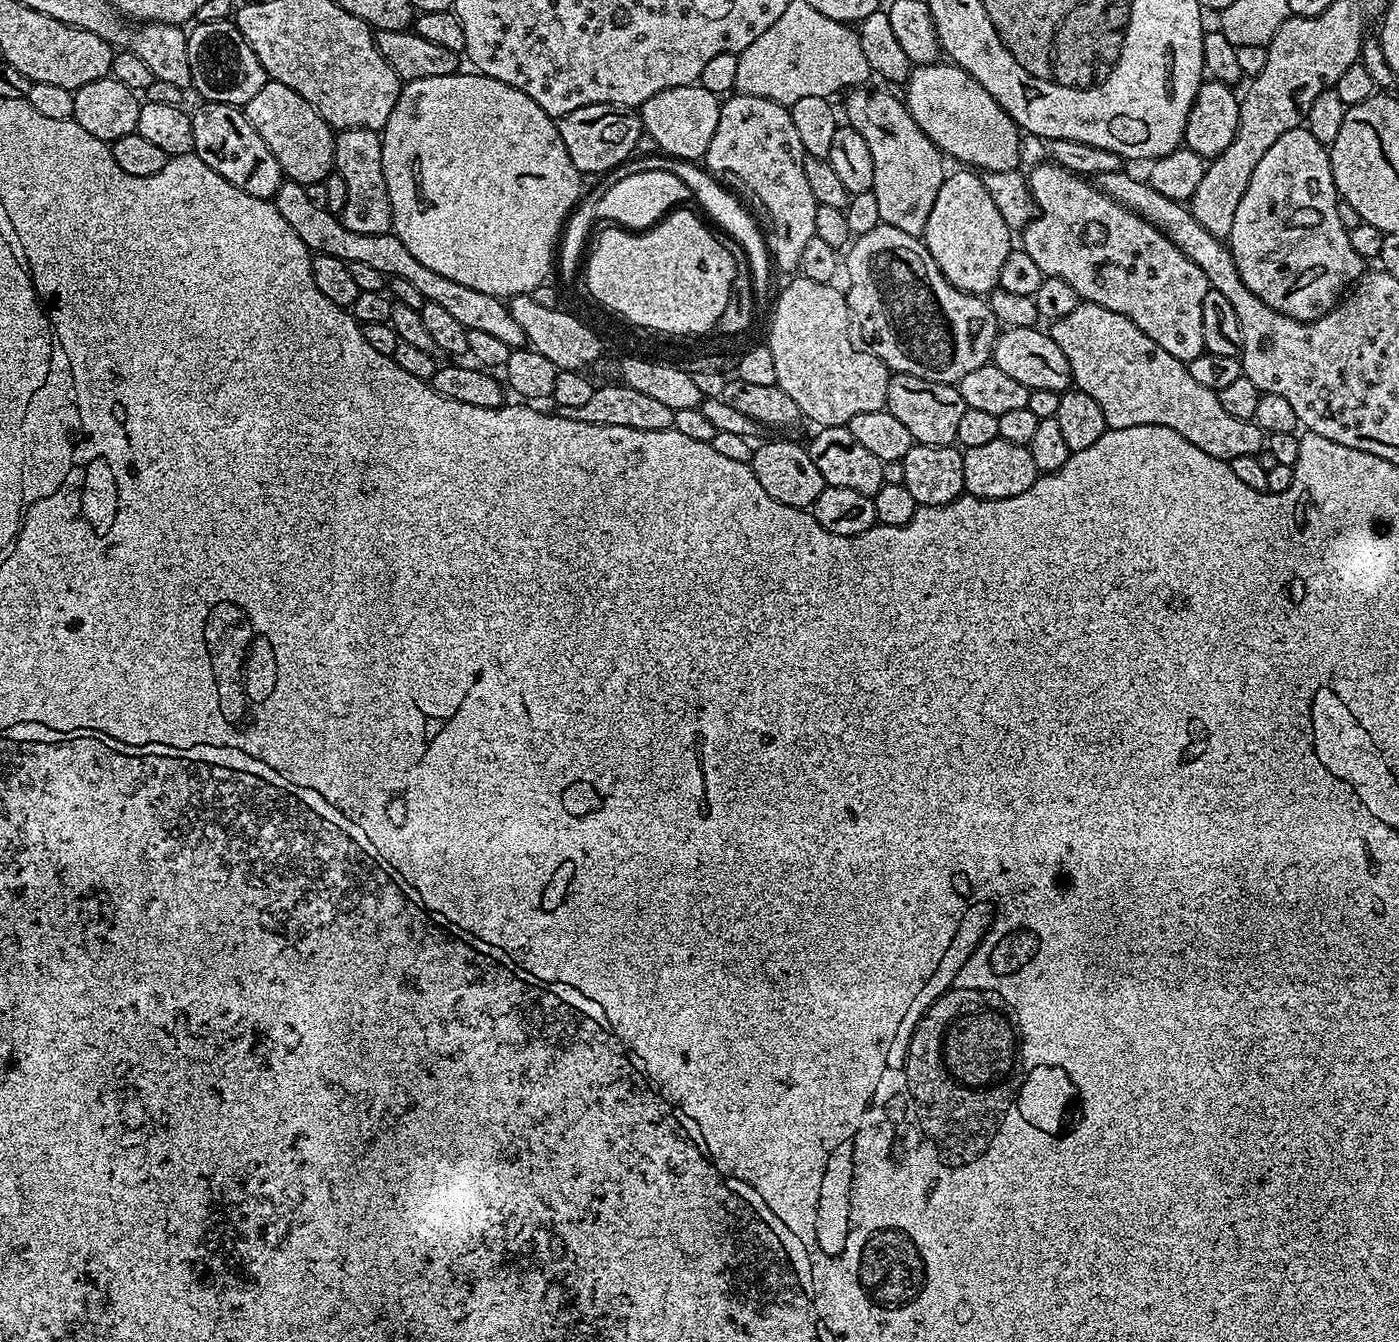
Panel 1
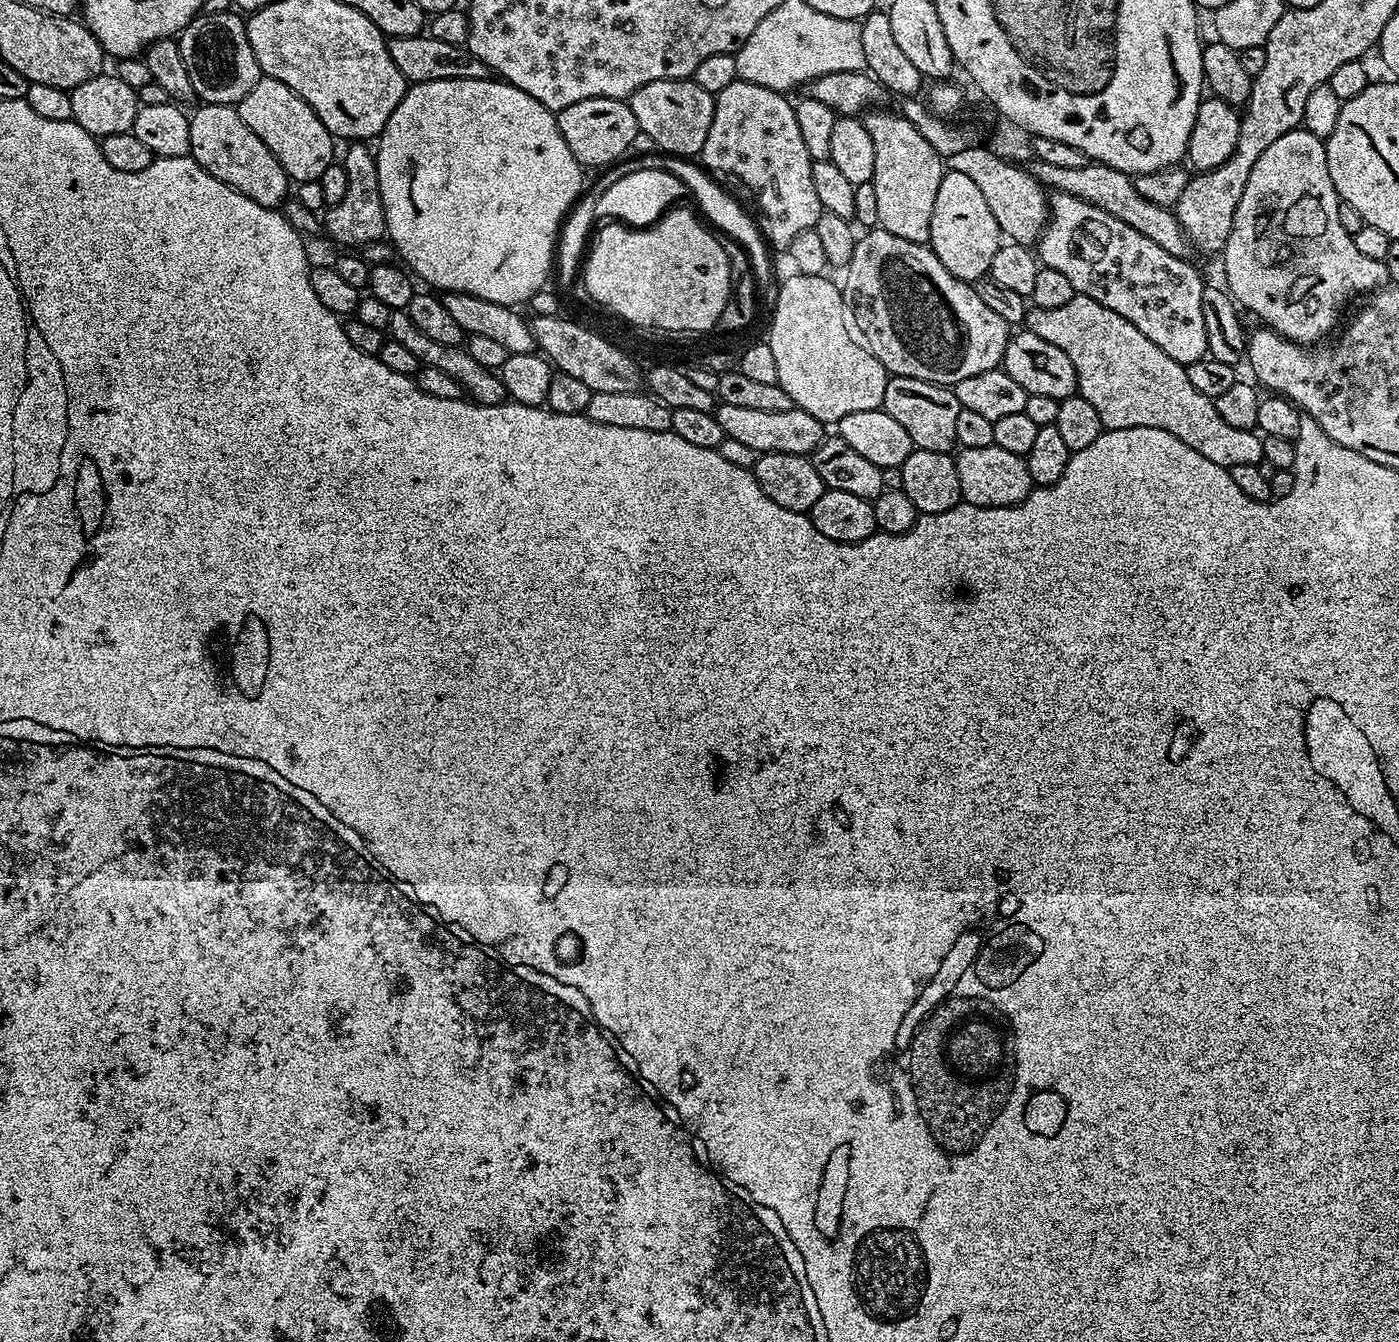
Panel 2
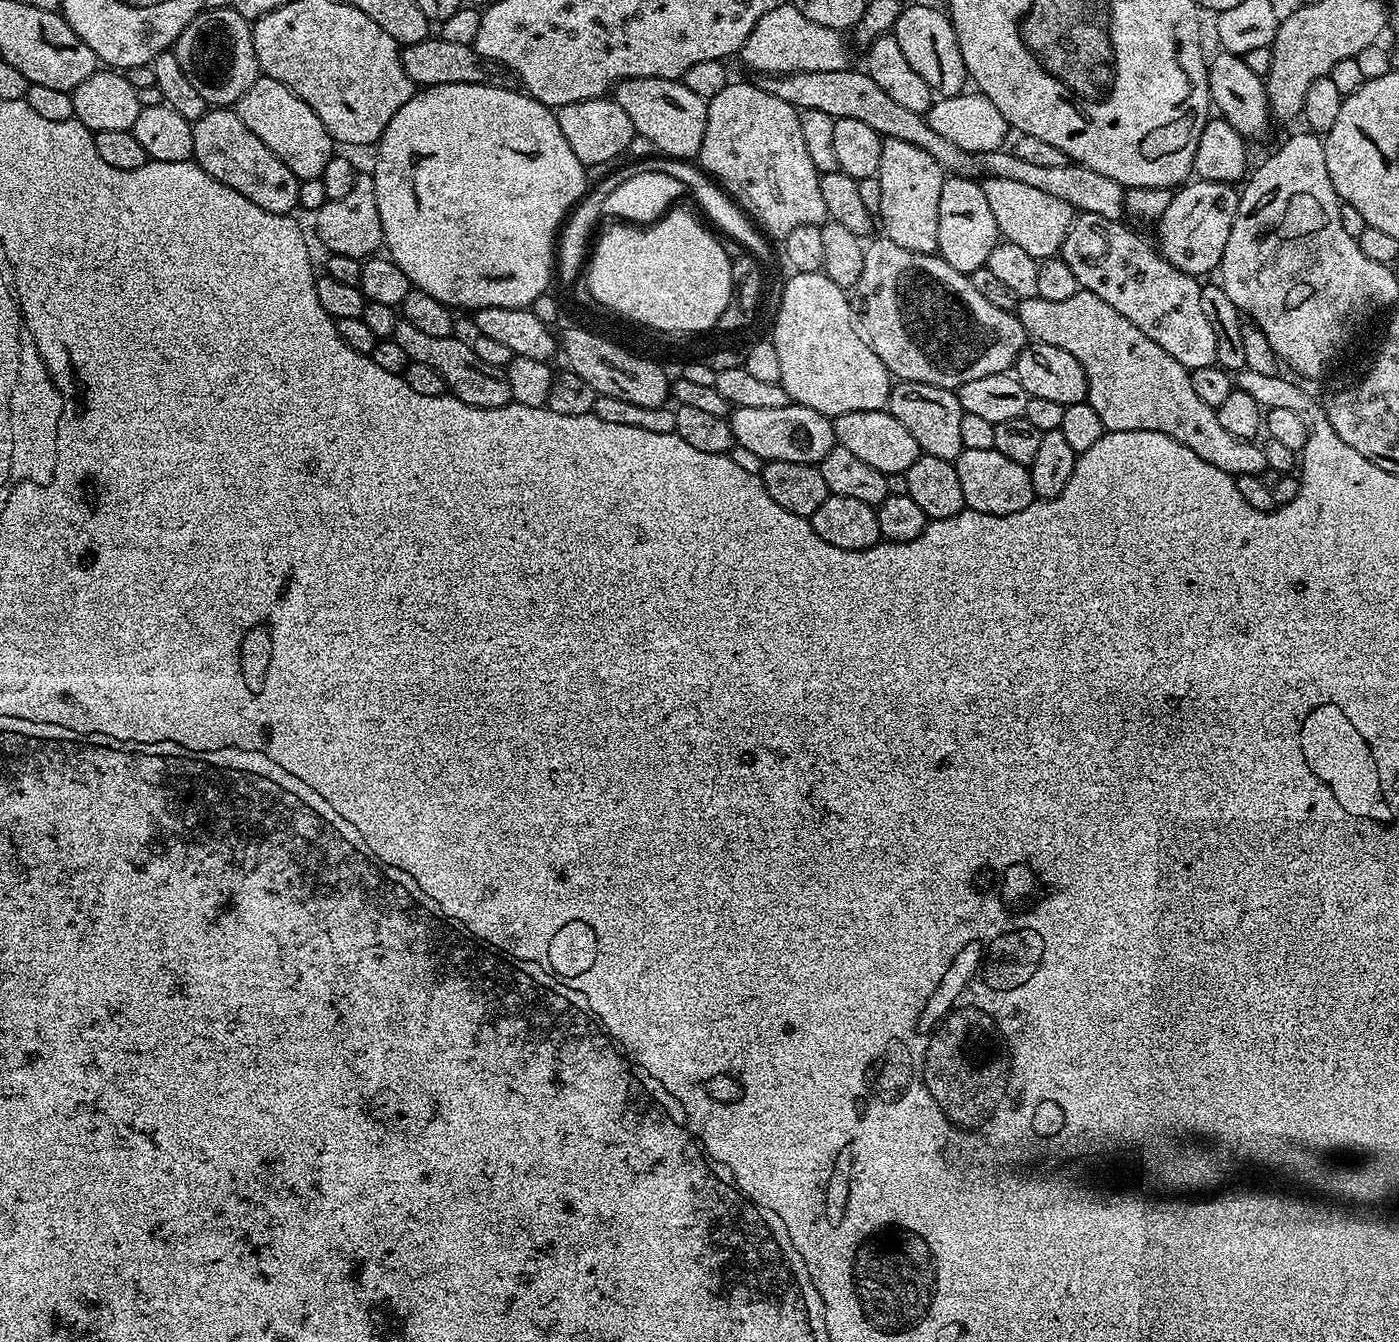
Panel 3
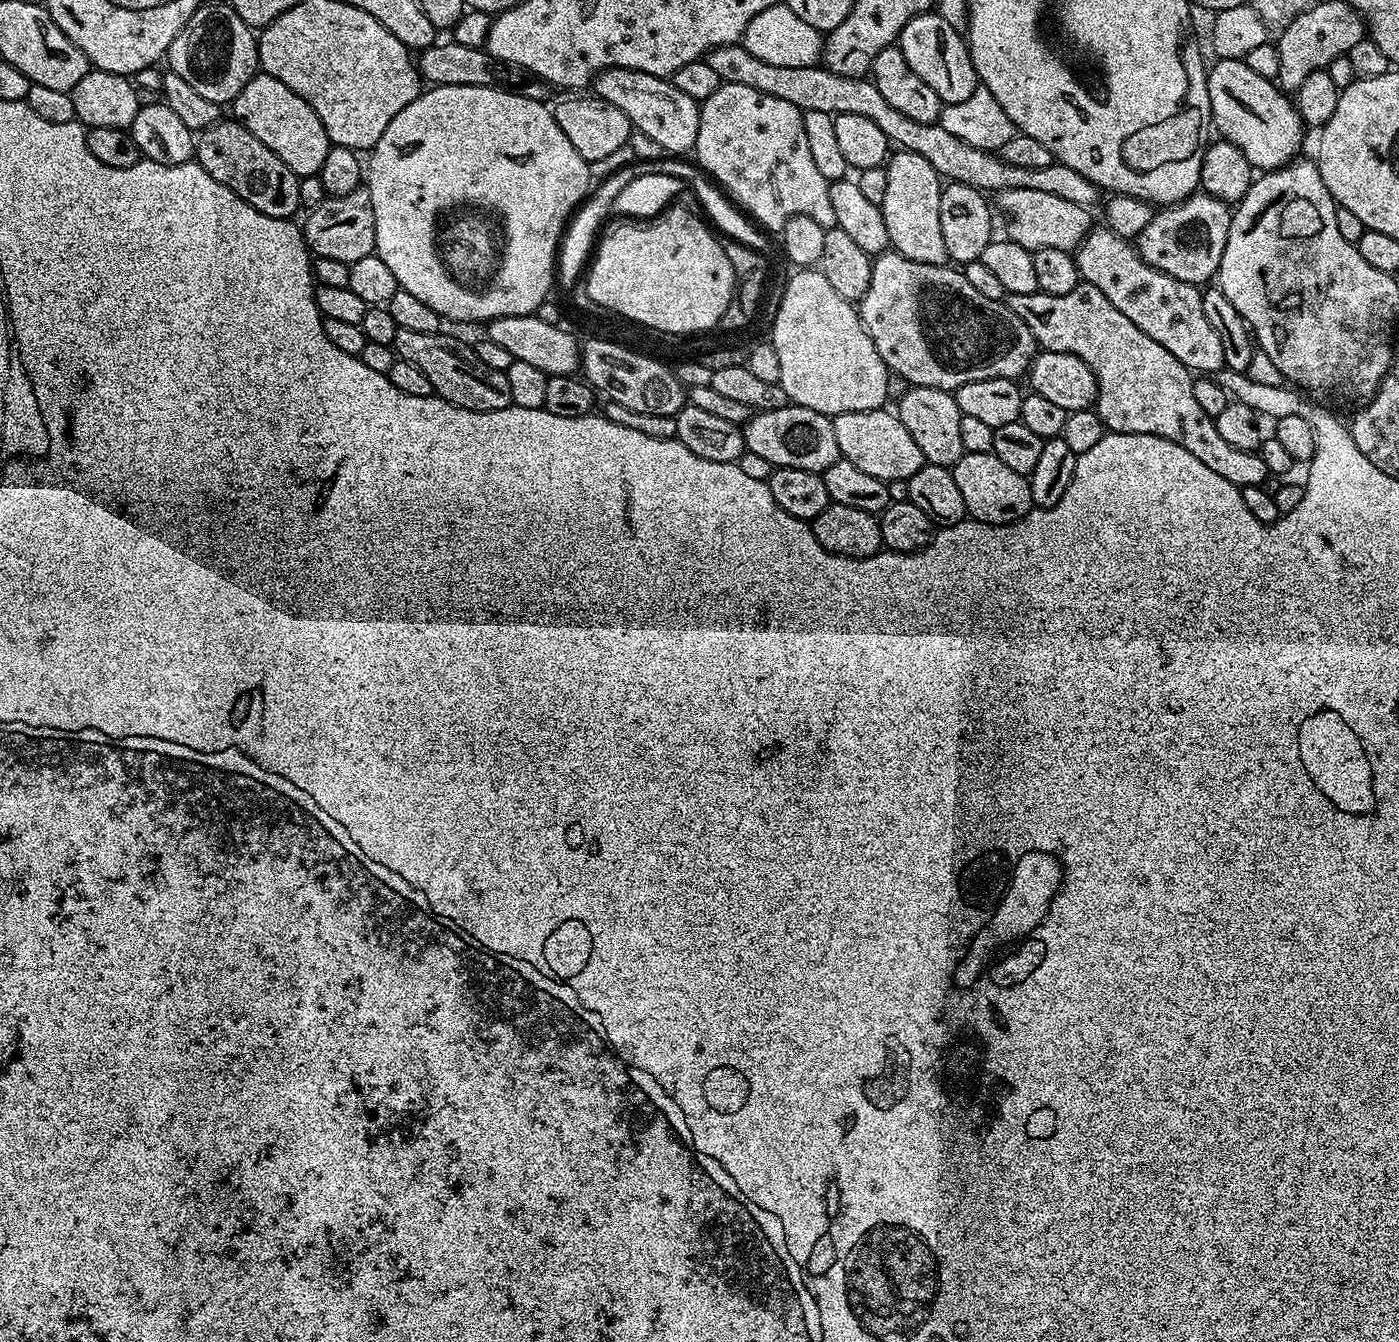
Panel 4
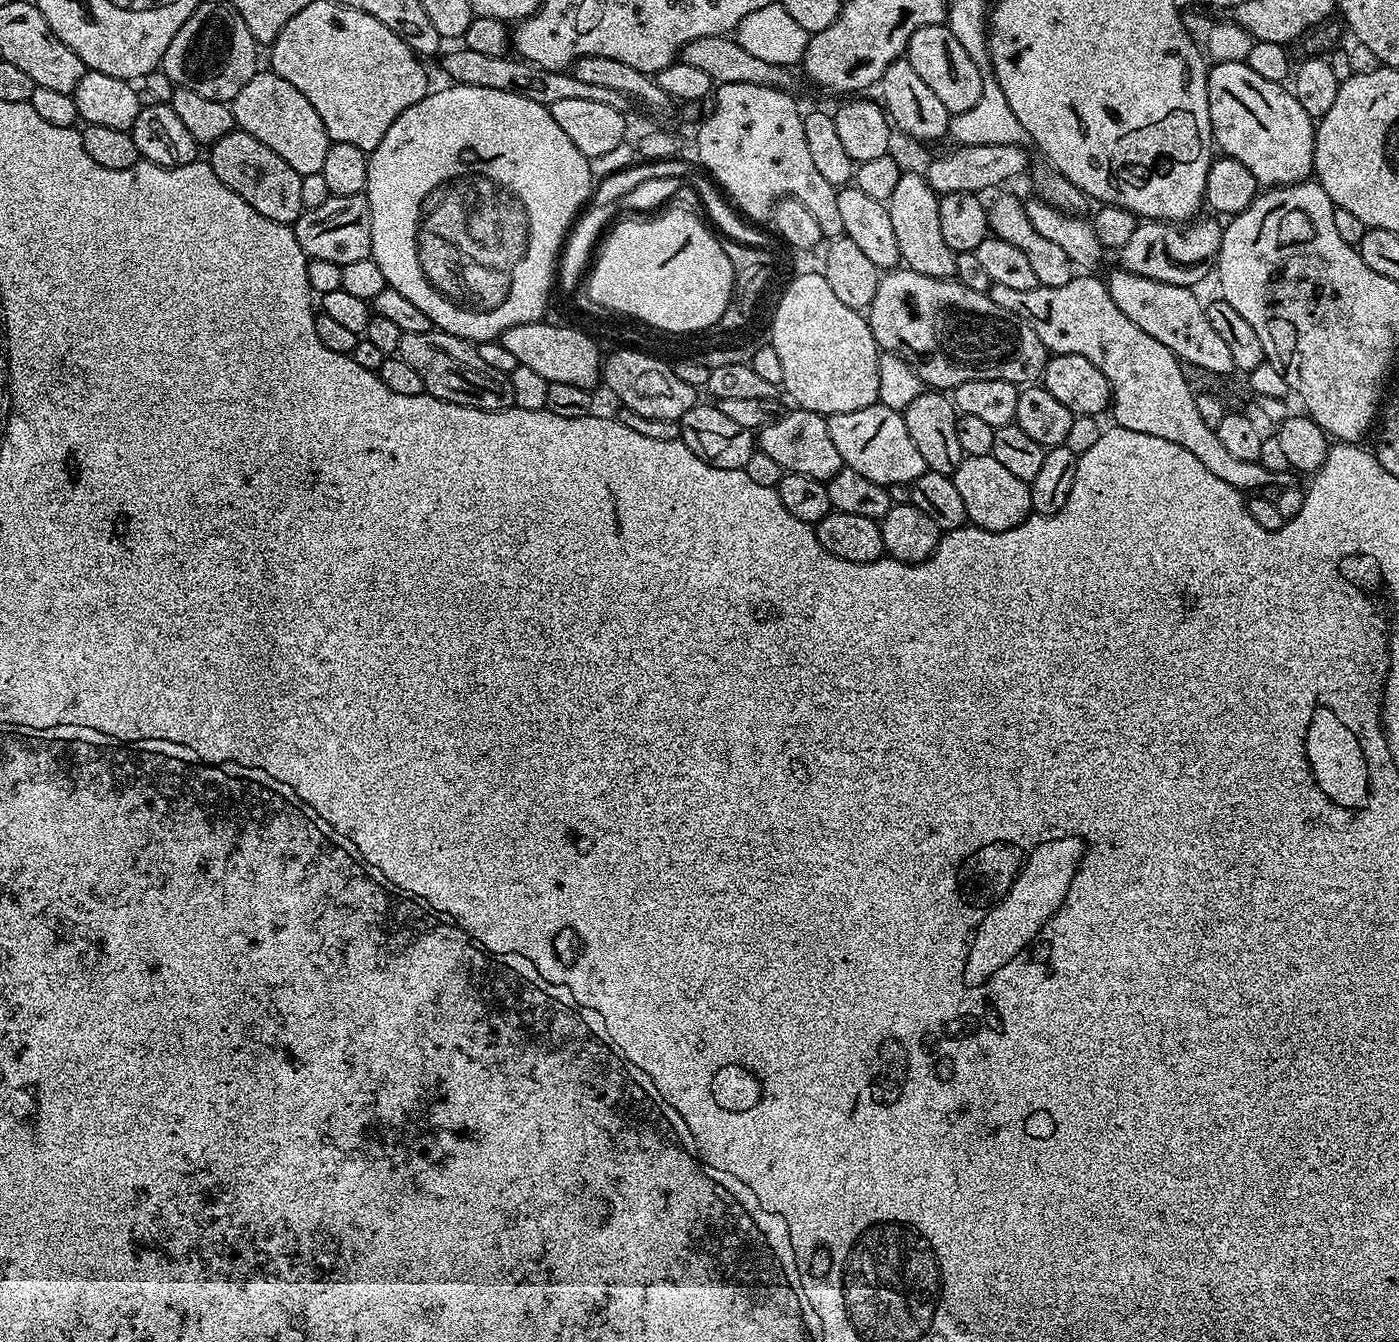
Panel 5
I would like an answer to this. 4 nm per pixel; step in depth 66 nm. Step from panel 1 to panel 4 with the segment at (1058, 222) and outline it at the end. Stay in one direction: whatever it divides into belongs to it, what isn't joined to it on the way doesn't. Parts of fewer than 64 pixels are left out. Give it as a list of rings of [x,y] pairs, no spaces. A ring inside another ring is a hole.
[[[1107,226],[1093,227],[1076,248],[1074,259],[1083,283],[1098,286],[1142,334],[1150,334],[1154,342],[1166,346],[1193,373],[1216,374],[1224,368],[1222,342],[1202,311],[1202,292],[1197,285],[1154,270],[1138,255],[1135,243],[1123,240]]]

